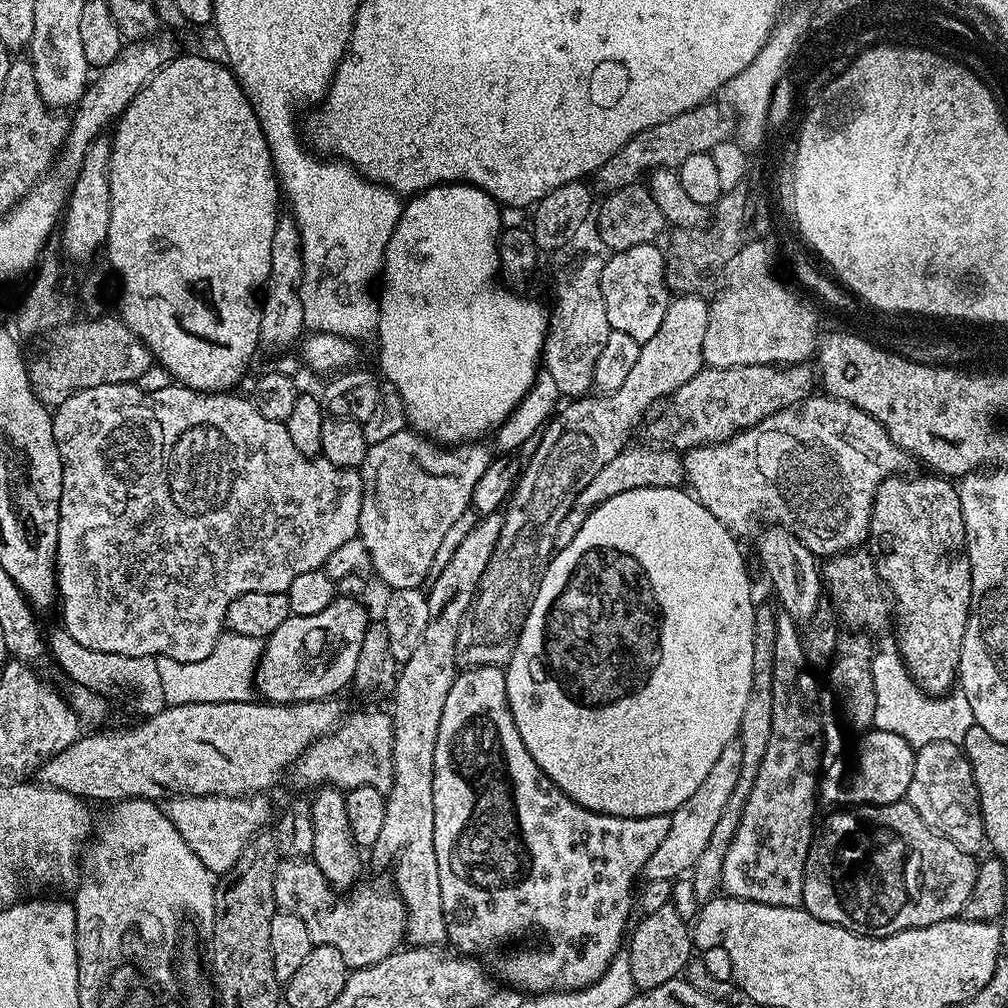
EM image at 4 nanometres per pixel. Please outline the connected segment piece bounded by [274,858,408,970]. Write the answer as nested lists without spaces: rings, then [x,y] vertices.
[[[311,858],[281,859],[274,878],[277,909],[302,918],[302,922],[306,922],[306,930],[310,930],[313,945],[334,946],[350,970],[382,962],[382,958],[397,952],[406,940],[408,915],[395,891],[379,892],[376,888],[362,888],[351,894],[341,894]]]

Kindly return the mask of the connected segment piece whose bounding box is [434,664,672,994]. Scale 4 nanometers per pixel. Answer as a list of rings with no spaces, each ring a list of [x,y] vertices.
[[[495,664],[465,667],[450,686],[450,694],[446,694],[446,706],[442,706],[442,718],[438,722],[438,742],[434,746],[434,854],[438,854],[438,882],[442,890],[446,936],[449,941],[453,940],[457,944],[455,947],[461,953],[480,954],[476,952],[484,952],[503,940],[512,940],[515,936],[522,935],[523,932],[540,932],[540,944],[522,948],[516,956],[509,958],[506,968],[509,982],[514,987],[521,988],[524,994],[573,992],[602,978],[613,958],[621,955],[626,944],[626,933],[630,928],[628,919],[632,916],[632,904],[634,908],[636,879],[641,879],[646,862],[650,862],[650,854],[654,854],[662,838],[666,838],[666,830],[670,830],[672,818],[671,815],[634,818],[604,816],[600,812],[578,807],[557,784],[546,778],[538,762],[530,758],[530,750],[526,750],[522,737],[518,735],[518,726],[514,726],[514,718],[508,709],[504,673],[505,669]]]

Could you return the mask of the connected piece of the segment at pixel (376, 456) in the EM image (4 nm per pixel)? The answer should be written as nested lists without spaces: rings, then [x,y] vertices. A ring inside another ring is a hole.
[[[405,430],[382,442],[368,445],[366,458],[358,469],[364,487],[358,538],[372,559],[371,569],[375,579],[389,590],[420,588],[423,580],[429,579],[428,571],[436,564],[442,538],[446,538],[450,526],[454,526],[454,522],[472,508],[474,486],[478,486],[478,478],[486,474],[486,466],[490,466],[493,458],[494,452],[484,442],[441,446],[415,430]]]

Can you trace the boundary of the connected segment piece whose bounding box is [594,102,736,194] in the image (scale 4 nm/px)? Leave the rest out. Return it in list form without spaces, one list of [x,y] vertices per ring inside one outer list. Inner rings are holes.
[[[705,102],[697,108],[691,108],[681,116],[670,118],[666,122],[658,122],[658,126],[650,126],[650,130],[642,130],[618,150],[605,162],[594,174],[595,187],[601,188],[601,193],[617,192],[622,186],[630,186],[637,183],[649,170],[658,168],[679,169],[690,154],[702,154],[711,152],[715,144],[721,144],[724,140],[733,139],[736,131],[736,118],[727,103]]]

